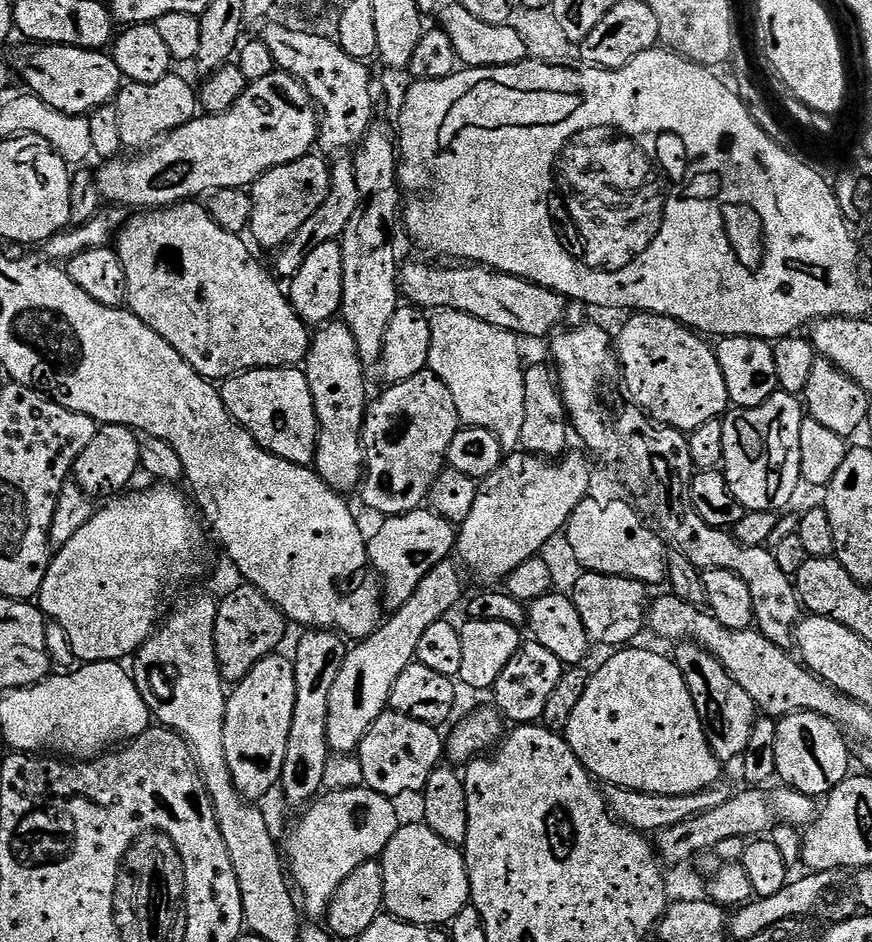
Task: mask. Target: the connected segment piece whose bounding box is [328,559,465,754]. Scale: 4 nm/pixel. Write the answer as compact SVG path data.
M446 559L434 566L430 574L426 574L426 578L418 582L418 590L412 595L410 602L395 609L389 615L392 617L389 620L387 617L374 635L349 647L348 656L342 662L342 670L338 670L338 678L334 681L334 690L330 690L328 703L328 746L333 753L352 754L359 749L370 726L374 726L376 719L389 707L388 699L394 682L398 682L398 674L402 674L402 670L406 670L406 666L416 660L422 634L426 634L426 629L434 626L434 622L445 619L449 615L448 611L460 599L465 599L461 569L452 563L451 559Z

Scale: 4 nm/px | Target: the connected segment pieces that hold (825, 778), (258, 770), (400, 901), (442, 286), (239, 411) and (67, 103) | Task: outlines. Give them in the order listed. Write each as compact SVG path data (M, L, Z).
M795 712L779 717L776 776L781 785L813 798L827 797L829 792L848 779L848 744L840 725L813 712Z
M281 654L262 658L246 674L246 678L235 681L236 688L227 693L225 731L226 762L234 784L250 802L270 793L279 785L282 765L286 758L290 722L294 718L296 683L295 663Z
M423 822L417 824L401 823L400 828L390 838L384 855L379 857L382 872L382 890L387 915L395 916L408 924L421 926L448 926L452 919L470 902L472 891L468 881L468 867L464 861L464 853L459 847L452 845Z
M408 264L404 268L403 265L398 276L403 299L421 310L453 308L465 312L482 322L490 322L490 326L514 332L520 338L547 337L555 333L556 324L563 322L564 311L570 307L569 301L557 292L517 276L493 272L491 268L483 266L452 267L456 268L435 268L432 264Z
M299 367L256 368L219 385L220 397L239 422L268 452L295 464L311 465L316 458L316 411L308 376Z
M21 43L21 48L10 56L10 64L15 75L24 79L24 84L33 92L39 103L53 108L55 112L70 114L71 116L87 117L88 113L96 108L101 108L113 103L120 94L120 89L125 83L124 75L118 70L114 58L107 51L82 50L65 44L34 44Z

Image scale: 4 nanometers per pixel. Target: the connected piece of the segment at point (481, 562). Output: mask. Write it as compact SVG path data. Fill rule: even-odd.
M523 450L505 455L498 470L494 470L494 474L490 474L476 485L474 510L470 510L464 523L459 525L456 537L454 552L457 557L460 555L459 563L484 580L496 580L499 576L500 579L509 576L531 556L543 553L542 550L547 546L548 540L554 539L559 532L561 535L567 529L570 514L574 514L574 510L583 500L589 499L592 468L588 465L589 457L583 451L580 452L569 451L555 462Z

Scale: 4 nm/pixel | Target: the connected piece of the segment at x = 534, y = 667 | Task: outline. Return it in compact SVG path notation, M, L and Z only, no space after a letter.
M531 638L525 639L514 658L506 662L506 670L498 674L498 682L494 689L495 708L505 721L516 726L543 721L546 702L550 699L551 692L557 688L558 678L562 678L565 667L561 660L550 654L550 650L546 650L546 646Z

